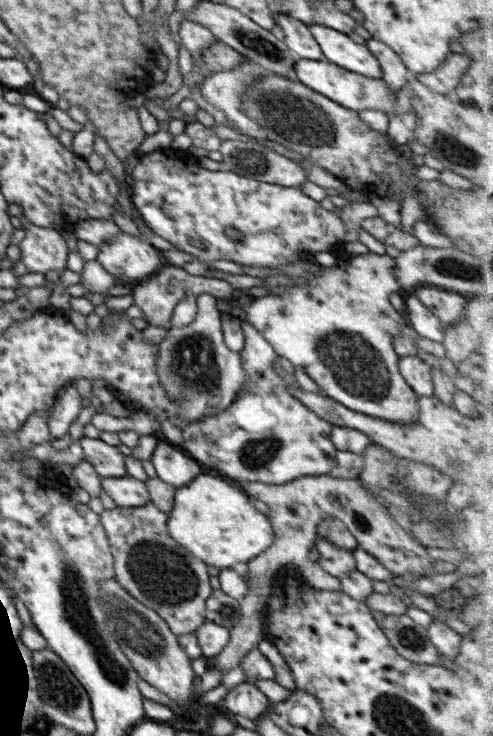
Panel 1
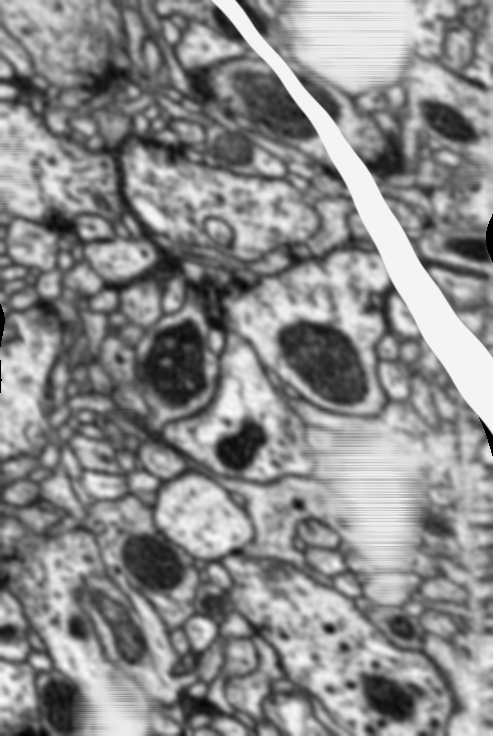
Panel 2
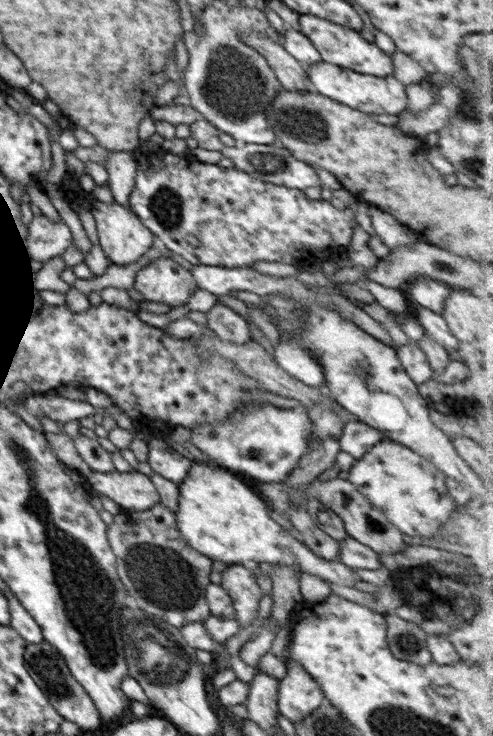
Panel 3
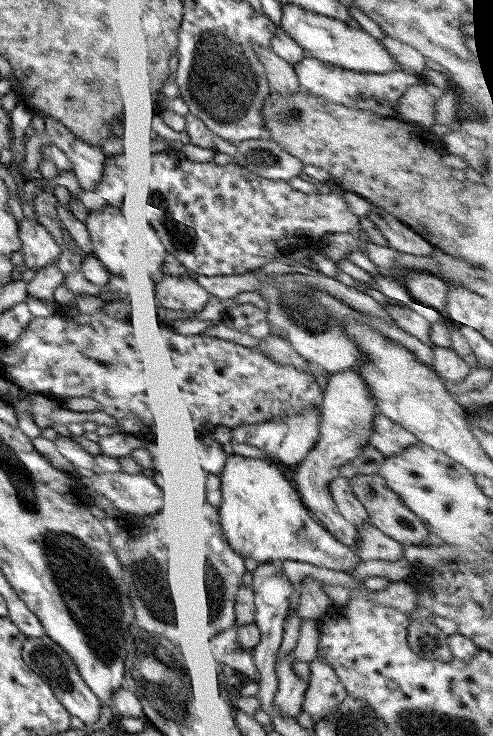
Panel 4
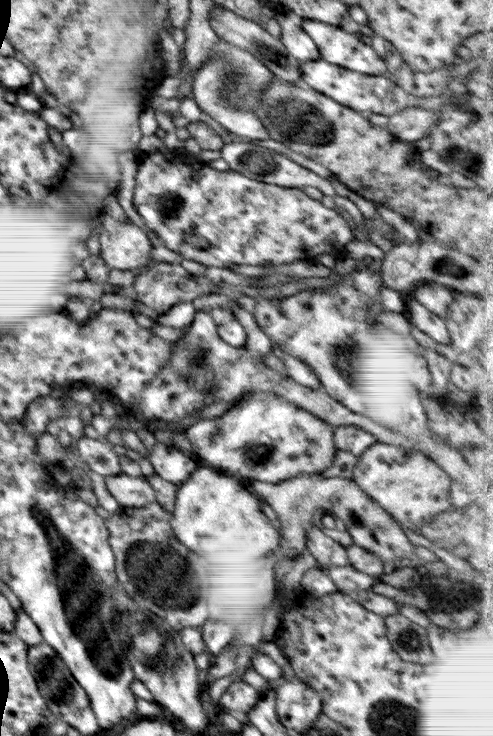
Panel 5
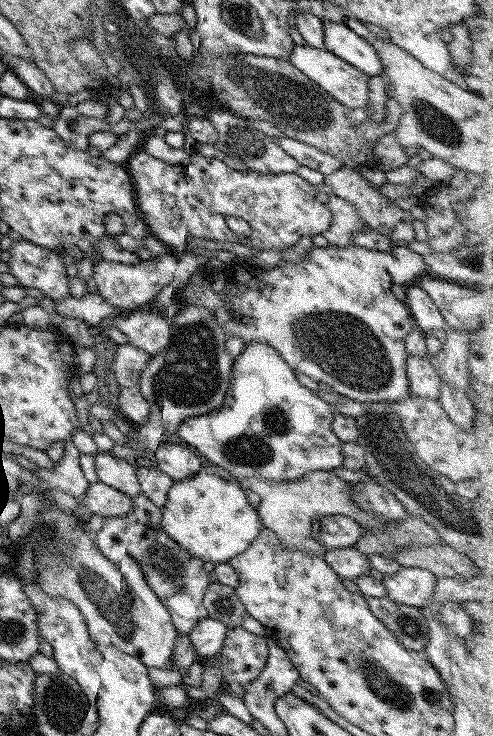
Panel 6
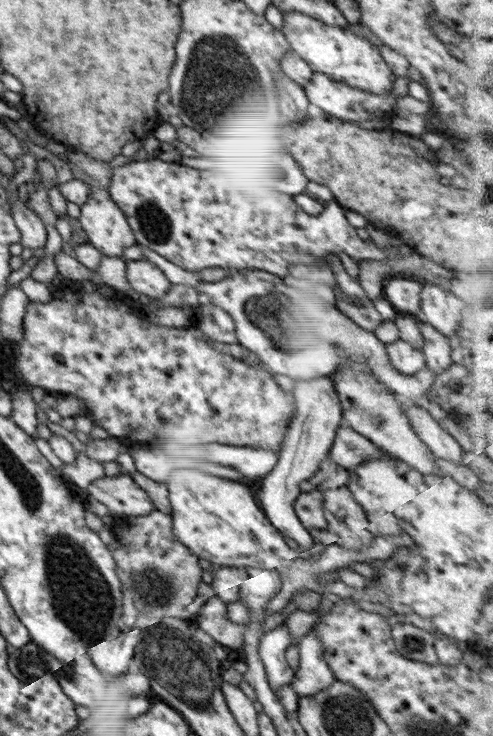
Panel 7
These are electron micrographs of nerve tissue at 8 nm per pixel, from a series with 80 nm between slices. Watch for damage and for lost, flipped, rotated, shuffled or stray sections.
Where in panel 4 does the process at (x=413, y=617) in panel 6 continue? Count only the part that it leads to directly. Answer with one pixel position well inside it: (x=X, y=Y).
(x=432, y=643)

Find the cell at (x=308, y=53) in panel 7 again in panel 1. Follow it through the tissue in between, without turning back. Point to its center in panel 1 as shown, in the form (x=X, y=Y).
(x=337, y=47)

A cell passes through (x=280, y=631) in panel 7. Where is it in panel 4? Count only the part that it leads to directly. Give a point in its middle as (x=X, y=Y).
(x=290, y=698)

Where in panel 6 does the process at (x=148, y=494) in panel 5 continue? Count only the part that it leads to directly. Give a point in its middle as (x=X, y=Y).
(x=100, y=500)

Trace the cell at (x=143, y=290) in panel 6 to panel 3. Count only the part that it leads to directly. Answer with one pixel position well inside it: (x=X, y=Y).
(x=125, y=241)

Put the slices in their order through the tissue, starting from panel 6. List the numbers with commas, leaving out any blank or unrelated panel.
6, 2, 1, 5, 3, 4, 7

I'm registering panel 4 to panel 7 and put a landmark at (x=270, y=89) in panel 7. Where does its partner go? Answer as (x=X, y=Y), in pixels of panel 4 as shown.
(x=265, y=76)

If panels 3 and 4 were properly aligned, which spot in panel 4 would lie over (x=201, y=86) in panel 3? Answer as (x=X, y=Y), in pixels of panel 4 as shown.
(x=194, y=79)

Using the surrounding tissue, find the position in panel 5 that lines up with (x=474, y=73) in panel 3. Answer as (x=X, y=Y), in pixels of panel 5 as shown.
(x=474, y=73)

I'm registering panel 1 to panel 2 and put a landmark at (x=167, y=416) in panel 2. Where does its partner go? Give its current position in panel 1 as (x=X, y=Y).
(x=180, y=423)

